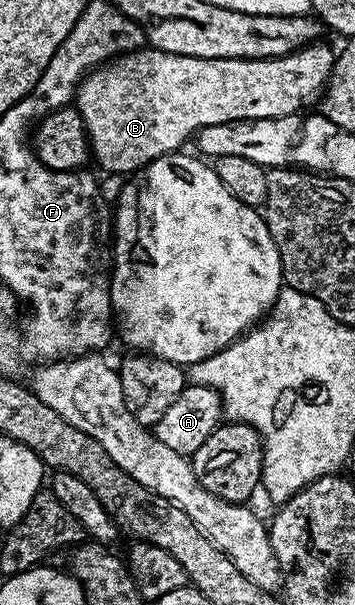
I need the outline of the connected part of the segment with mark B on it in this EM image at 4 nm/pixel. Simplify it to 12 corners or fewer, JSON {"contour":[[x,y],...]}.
{"contour":[[325,42],[274,60],[146,46],[75,97],[94,161],[136,174],[201,129],[301,112]]}

